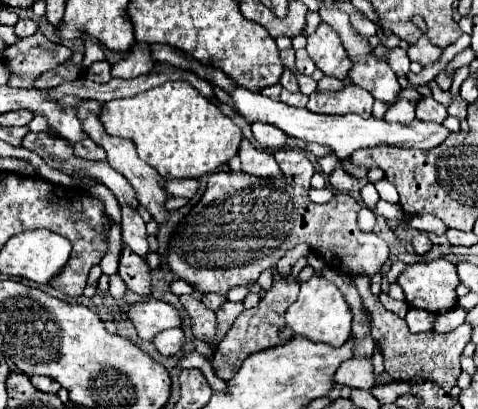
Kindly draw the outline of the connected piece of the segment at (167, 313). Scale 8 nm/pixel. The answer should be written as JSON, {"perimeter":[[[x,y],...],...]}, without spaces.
{"perimeter":[[[150,297],[148,301],[138,301],[138,303],[128,305],[126,315],[144,341],[152,341],[152,337],[158,331],[182,325],[178,309],[174,309],[170,303],[158,301],[154,297]]]}

